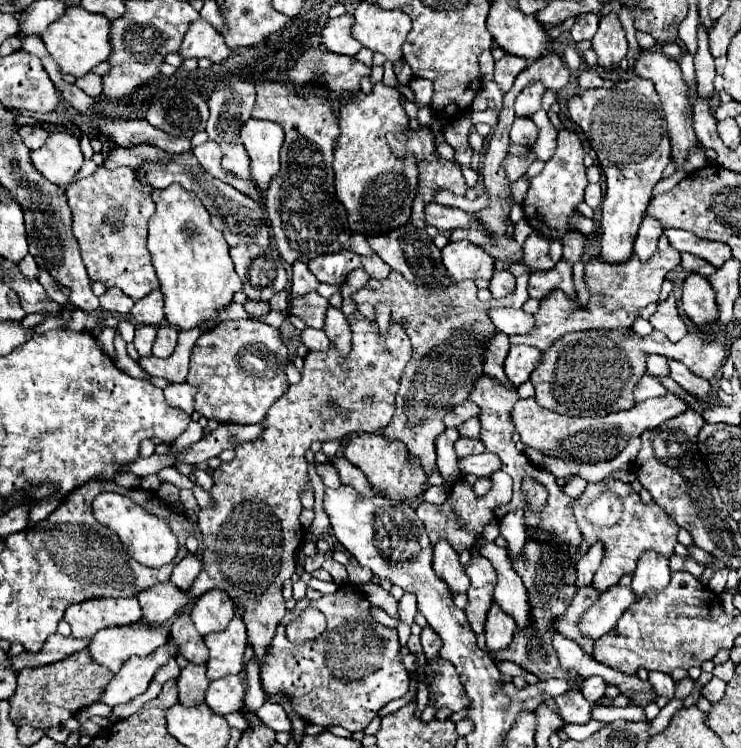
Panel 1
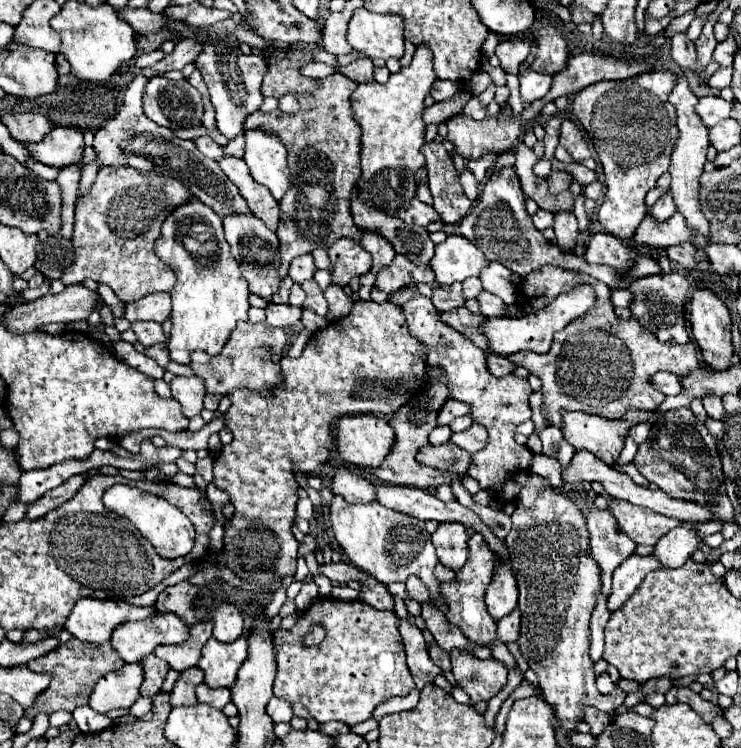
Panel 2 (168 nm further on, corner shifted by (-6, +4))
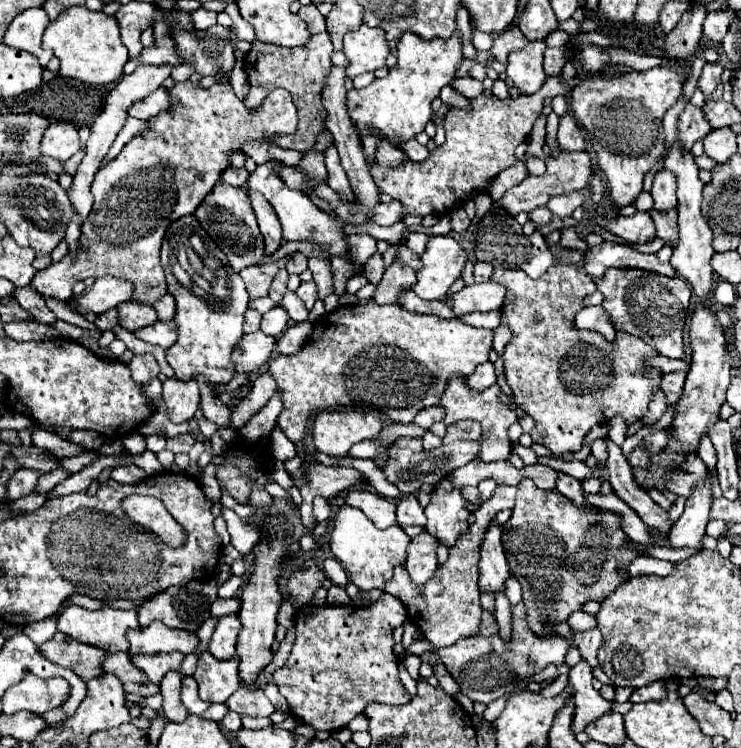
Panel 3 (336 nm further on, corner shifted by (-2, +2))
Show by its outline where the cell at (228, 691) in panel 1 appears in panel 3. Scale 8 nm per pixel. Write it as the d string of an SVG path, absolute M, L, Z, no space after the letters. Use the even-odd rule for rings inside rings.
M186 676L182 680L182 702L188 708L188 712L192 714L202 714L210 708L212 702L202 702L202 698L198 696L198 686L196 680L192 676Z

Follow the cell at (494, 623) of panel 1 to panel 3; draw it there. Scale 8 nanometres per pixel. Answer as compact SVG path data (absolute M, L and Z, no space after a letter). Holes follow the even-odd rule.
M494 520L484 536L482 548L480 548L480 580L478 586L482 592L498 594L506 588L506 580L510 578L508 562L502 550L502 528Z

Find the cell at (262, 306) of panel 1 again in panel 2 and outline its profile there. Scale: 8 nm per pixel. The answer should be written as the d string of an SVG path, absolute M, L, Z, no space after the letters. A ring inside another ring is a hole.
M270 302L266 306L266 322L270 326L276 326L276 328L294 326L294 324L300 322L300 316L302 316L302 310L296 308L296 306L290 306L290 304L274 304L274 302Z

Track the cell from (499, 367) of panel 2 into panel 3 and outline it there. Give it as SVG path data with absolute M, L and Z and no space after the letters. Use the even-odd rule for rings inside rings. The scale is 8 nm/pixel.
M486 362L482 366L478 366L470 376L468 376L468 386L474 390L486 390L492 384L496 384L496 372L494 372L494 364Z

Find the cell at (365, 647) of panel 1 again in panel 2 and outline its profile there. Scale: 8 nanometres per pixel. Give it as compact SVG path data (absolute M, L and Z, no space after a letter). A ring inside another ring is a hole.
M318 598L314 604L302 614L302 618L294 624L292 630L276 630L274 632L274 650L278 662L278 674L274 680L274 696L288 700L290 704L304 704L312 718L318 724L338 720L348 726L364 722L372 716L374 708L392 698L392 696L408 696L414 690L414 680L406 666L406 654L402 646L402 638L398 632L398 618L394 610L376 610L360 600L334 600L334 598ZM314 624L322 624L326 630L326 638L316 646L304 646L302 640L310 632Z

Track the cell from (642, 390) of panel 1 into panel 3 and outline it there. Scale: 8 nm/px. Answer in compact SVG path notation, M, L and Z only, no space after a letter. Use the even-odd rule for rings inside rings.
M670 372L670 374L662 374L660 390L666 394L666 402L668 402L668 404L676 404L676 402L682 398L684 378L686 378L686 372Z

